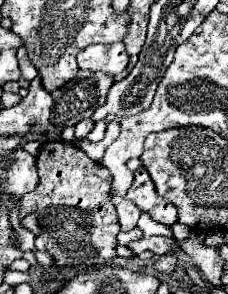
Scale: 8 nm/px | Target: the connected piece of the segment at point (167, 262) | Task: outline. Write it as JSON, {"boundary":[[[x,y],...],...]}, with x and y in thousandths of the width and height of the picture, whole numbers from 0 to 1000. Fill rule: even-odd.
{"boundary":[[[754,861],[711,867],[711,874],[680,891],[675,905],[702,929],[754,929],[763,908],[772,908],[772,874],[763,874]]]}

